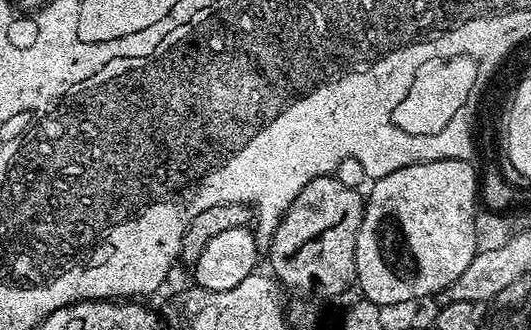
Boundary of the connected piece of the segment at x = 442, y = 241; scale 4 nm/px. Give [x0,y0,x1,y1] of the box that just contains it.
[355,160,479,307]

